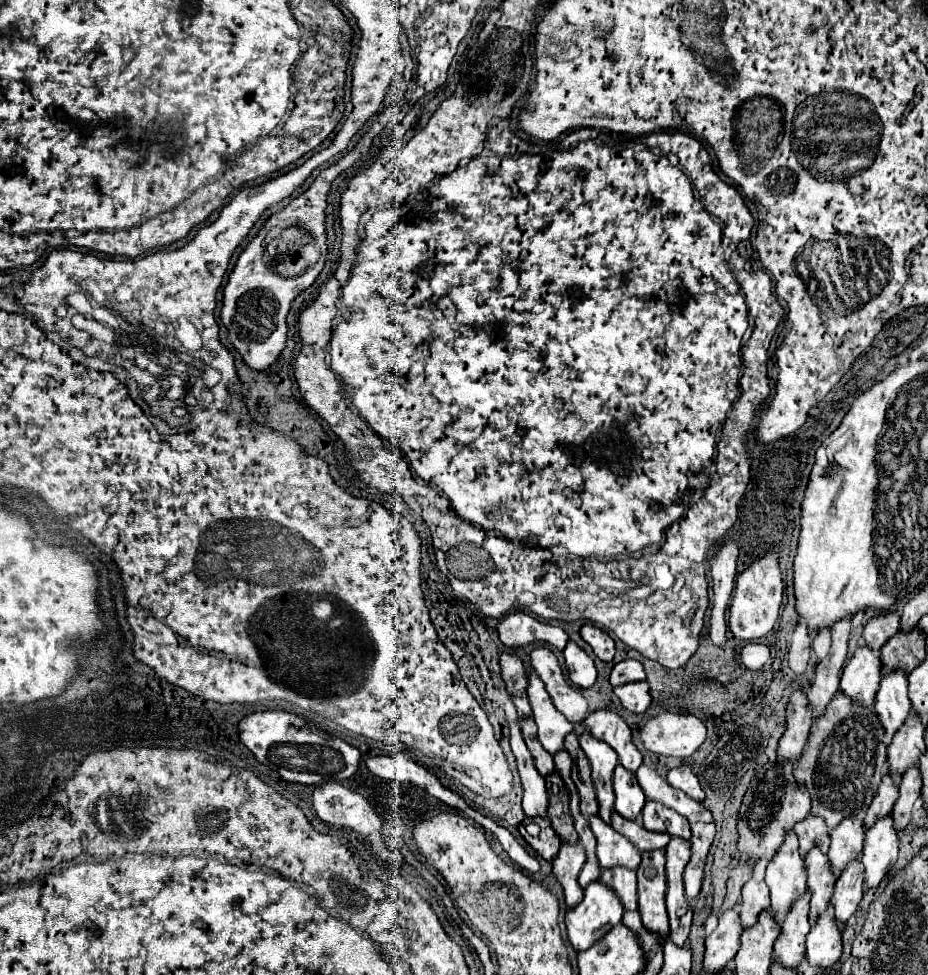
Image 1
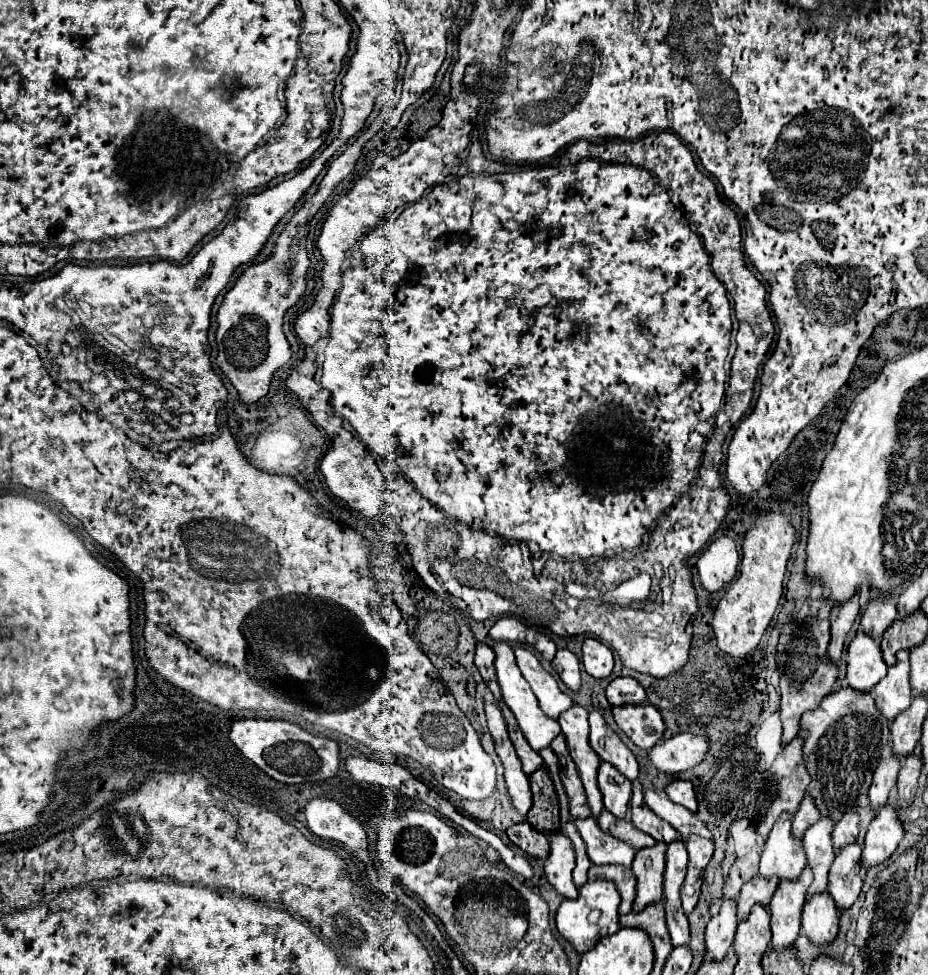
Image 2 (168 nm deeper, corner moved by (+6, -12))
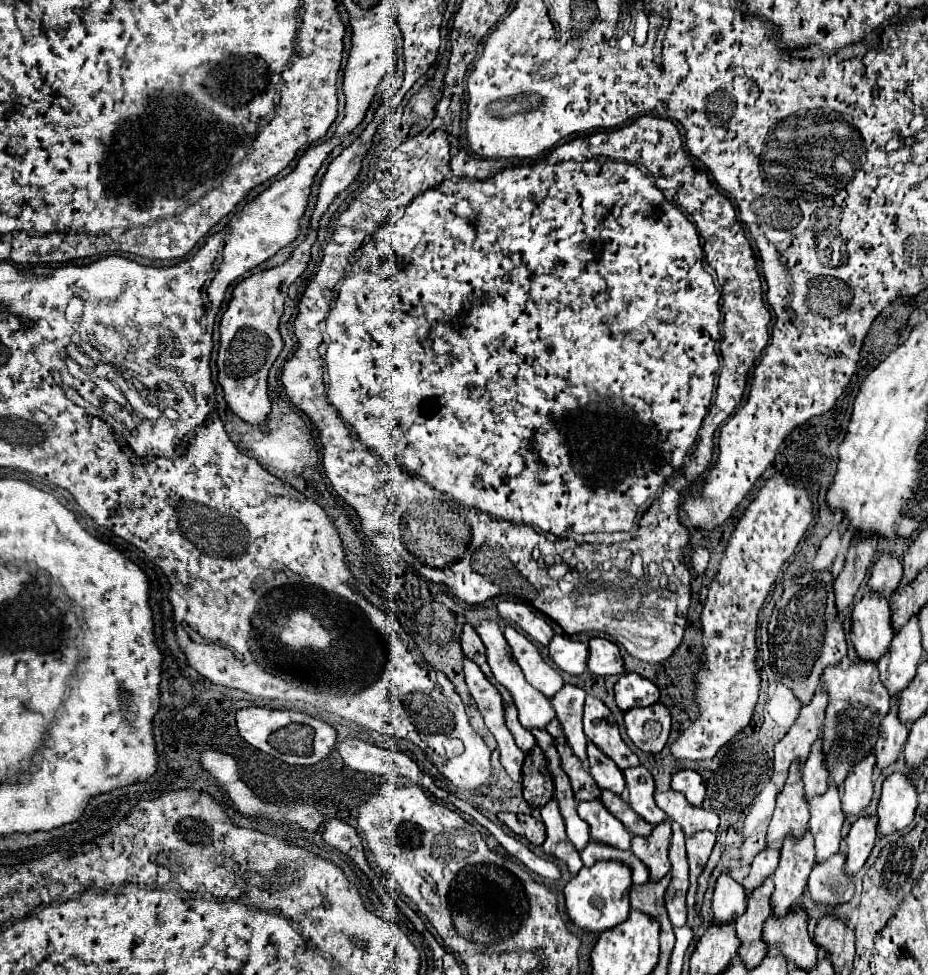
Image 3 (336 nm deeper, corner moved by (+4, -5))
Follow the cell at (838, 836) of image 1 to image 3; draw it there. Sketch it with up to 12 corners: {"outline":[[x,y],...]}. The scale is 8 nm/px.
{"outline":[[875,755],[843,781],[843,813],[861,815],[873,797]]}

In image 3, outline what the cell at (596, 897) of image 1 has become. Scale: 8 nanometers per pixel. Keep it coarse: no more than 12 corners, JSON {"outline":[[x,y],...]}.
{"outline":[[583,867],[565,885],[571,921],[585,931],[631,911],[631,869]]}

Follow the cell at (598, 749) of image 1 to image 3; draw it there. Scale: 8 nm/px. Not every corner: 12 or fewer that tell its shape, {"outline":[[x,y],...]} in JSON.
{"outline":[[565,683],[551,699],[573,753],[587,763],[585,691]]}

